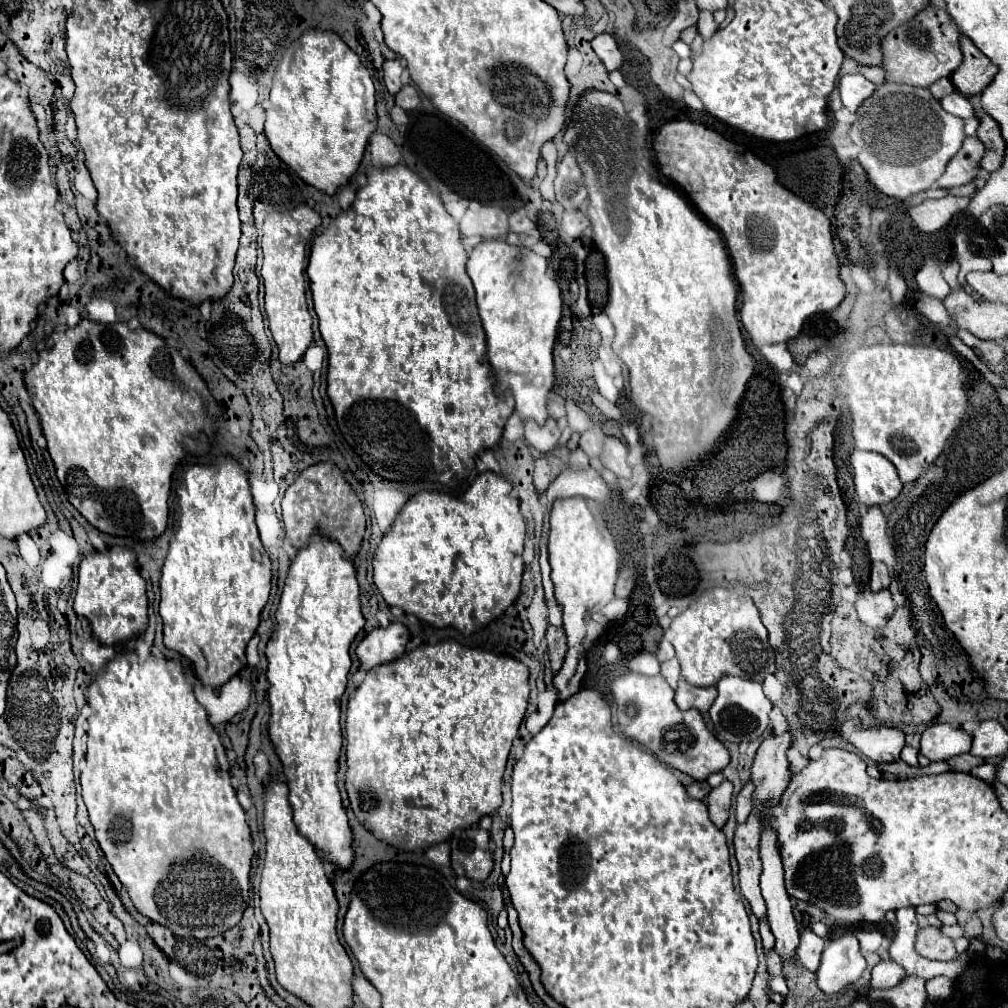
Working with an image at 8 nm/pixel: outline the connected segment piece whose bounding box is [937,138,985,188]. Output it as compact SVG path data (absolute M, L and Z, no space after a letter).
M965 138L961 150L949 160L947 170L943 176L937 180L939 188L955 188L971 182L977 176L979 170L979 160L983 158L985 146L979 138Z

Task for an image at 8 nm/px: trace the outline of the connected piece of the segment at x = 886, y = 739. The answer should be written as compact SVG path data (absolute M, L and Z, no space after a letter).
M851 722L841 726L841 736L849 740L861 754L877 764L889 764L899 760L899 752L905 746L905 734L897 728L857 728Z

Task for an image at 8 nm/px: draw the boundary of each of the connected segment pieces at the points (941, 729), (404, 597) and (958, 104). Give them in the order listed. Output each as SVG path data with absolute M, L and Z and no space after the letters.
M933 724L921 734L921 754L931 762L949 760L971 750L971 736L949 724Z
M485 472L485 474L479 474L477 480L461 496L449 496L443 492L425 492L425 494L415 494L401 508L393 526L381 538L381 544L375 550L375 556L373 556L375 584L377 584L379 592L383 594L383 600L389 606L397 606L409 614L415 614L419 620L423 620L431 626L455 626L463 634L473 634L473 632L481 630L483 626L487 626L491 620L495 620L501 612L505 612L505 608L509 608L515 602L515 598L519 594L519 586L521 586L521 574L523 574L523 544L525 544L525 518L519 510L519 500L511 494L511 484L501 474Z
M953 92L953 94L945 96L945 98L941 100L941 106L943 106L947 112L953 112L953 114L959 116L959 118L971 118L971 116L973 116L973 106L971 106L971 102L969 102L963 94L959 94L959 92Z

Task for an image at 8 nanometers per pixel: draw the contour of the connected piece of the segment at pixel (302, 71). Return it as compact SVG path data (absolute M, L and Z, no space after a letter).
M311 28L305 30L279 60L277 72L273 74L269 108L265 112L265 136L275 154L307 184L327 194L335 194L335 190L355 174L363 158L367 140L377 126L375 86L369 70L365 70L359 56L335 32Z

